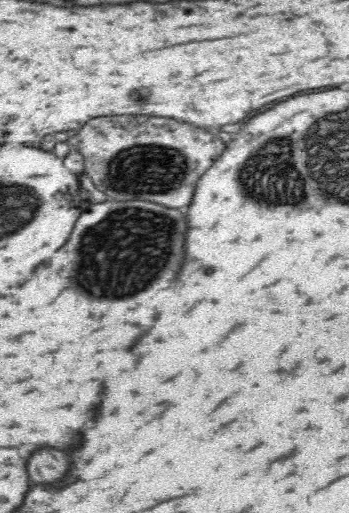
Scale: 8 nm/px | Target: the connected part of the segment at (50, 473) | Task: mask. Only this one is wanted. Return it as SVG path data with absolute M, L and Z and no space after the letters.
M37 448L27 458L27 472L31 482L53 482L67 470L67 456L57 448Z

